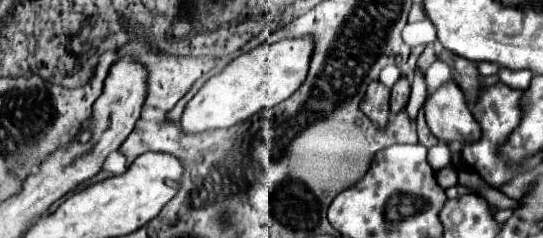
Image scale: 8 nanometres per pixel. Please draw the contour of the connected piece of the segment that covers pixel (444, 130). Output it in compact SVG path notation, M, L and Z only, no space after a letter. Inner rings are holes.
M444 83L424 105L426 123L442 143L474 143L482 137L482 129L472 117L464 93L456 83Z

